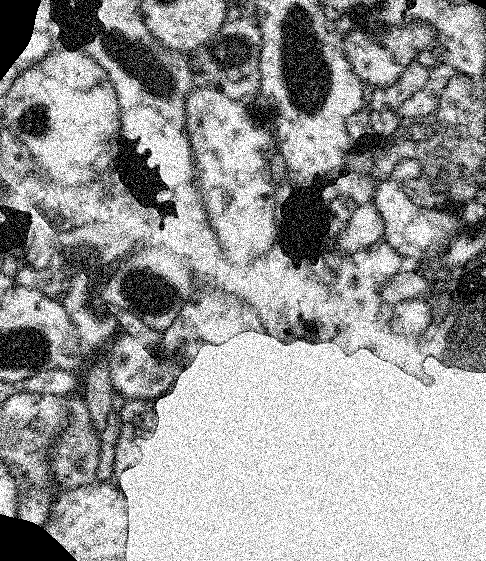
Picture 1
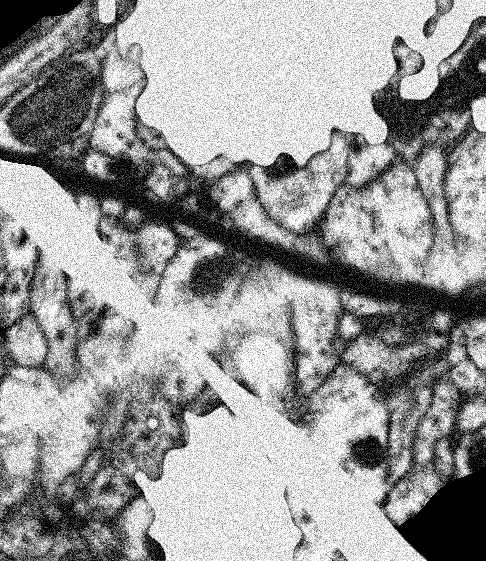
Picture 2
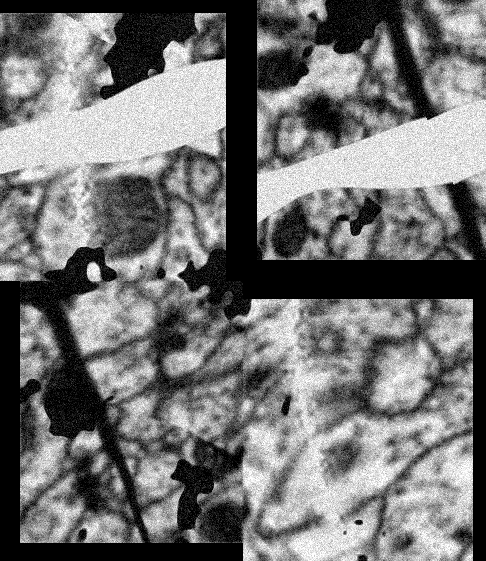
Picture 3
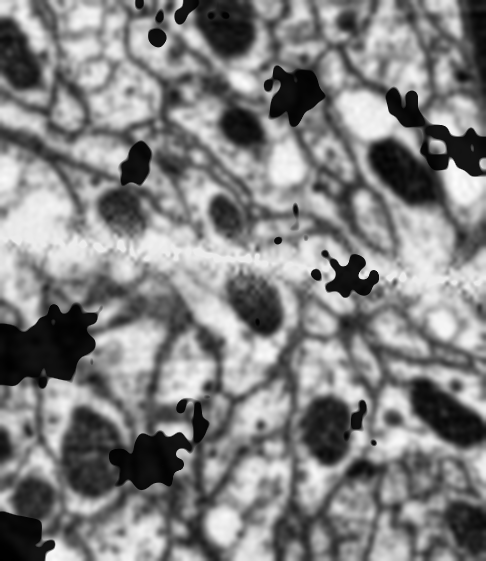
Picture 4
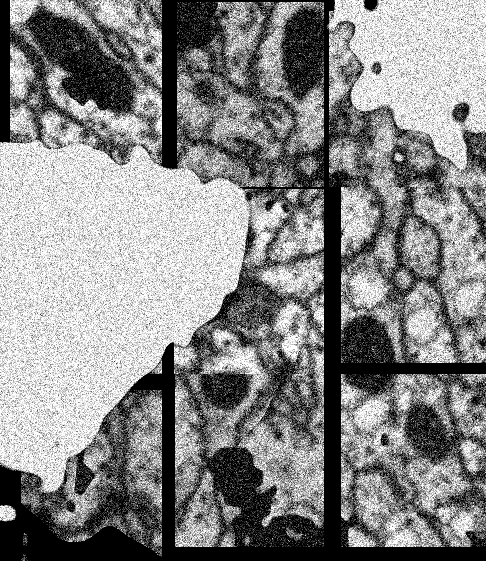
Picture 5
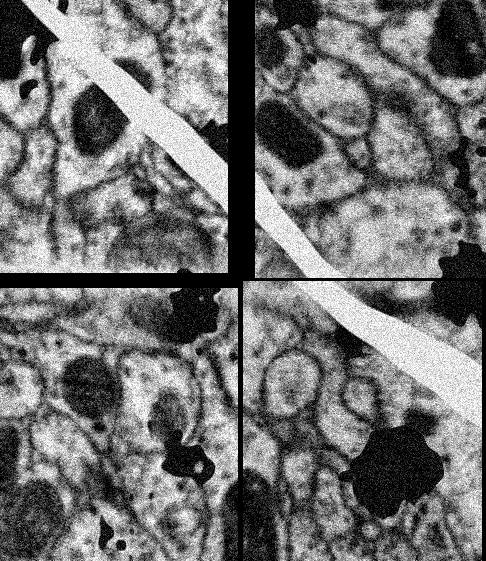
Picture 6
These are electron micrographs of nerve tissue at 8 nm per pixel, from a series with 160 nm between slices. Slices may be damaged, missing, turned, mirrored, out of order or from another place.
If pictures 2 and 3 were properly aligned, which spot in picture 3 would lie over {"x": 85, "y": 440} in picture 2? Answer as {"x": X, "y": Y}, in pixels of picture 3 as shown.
{"x": 260, "y": 339}

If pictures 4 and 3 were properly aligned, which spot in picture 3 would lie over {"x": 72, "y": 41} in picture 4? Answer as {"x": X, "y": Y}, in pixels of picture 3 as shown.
{"x": 404, "y": 325}

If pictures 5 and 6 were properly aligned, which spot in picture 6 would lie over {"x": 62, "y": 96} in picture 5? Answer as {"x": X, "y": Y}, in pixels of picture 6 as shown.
{"x": 210, "y": 553}

